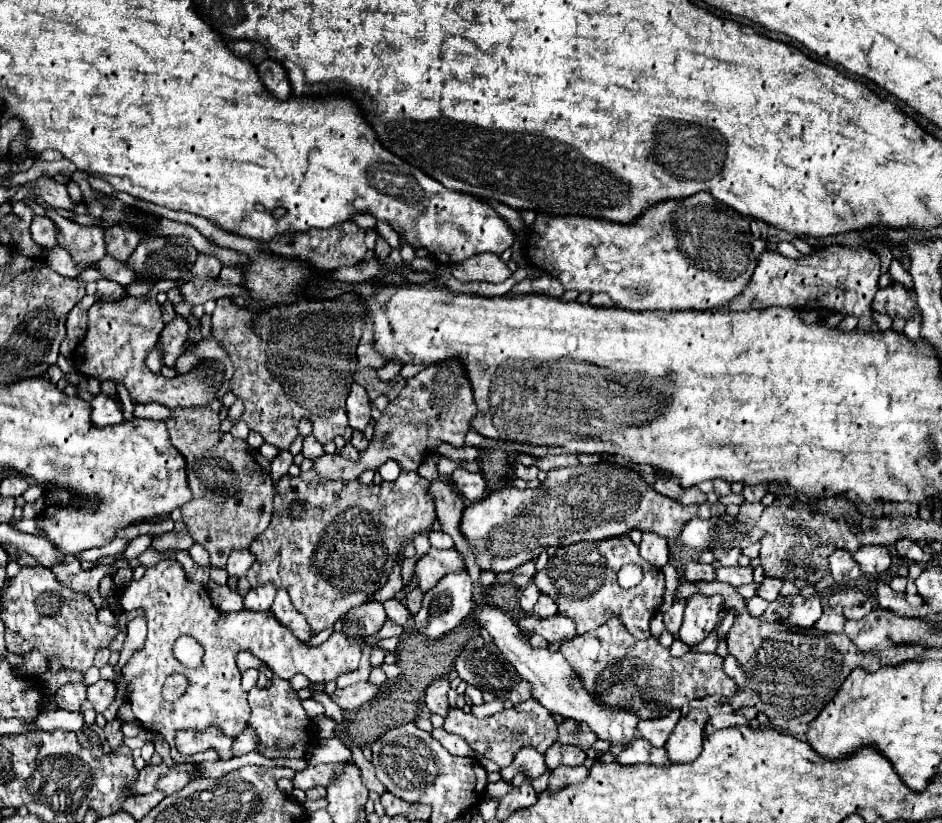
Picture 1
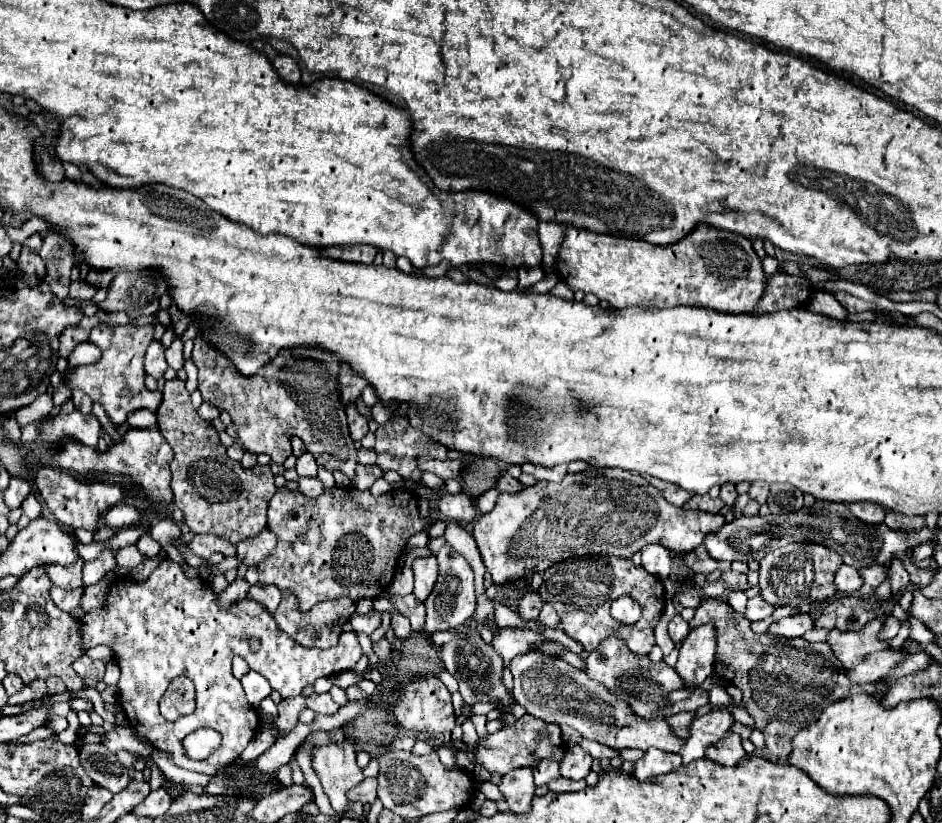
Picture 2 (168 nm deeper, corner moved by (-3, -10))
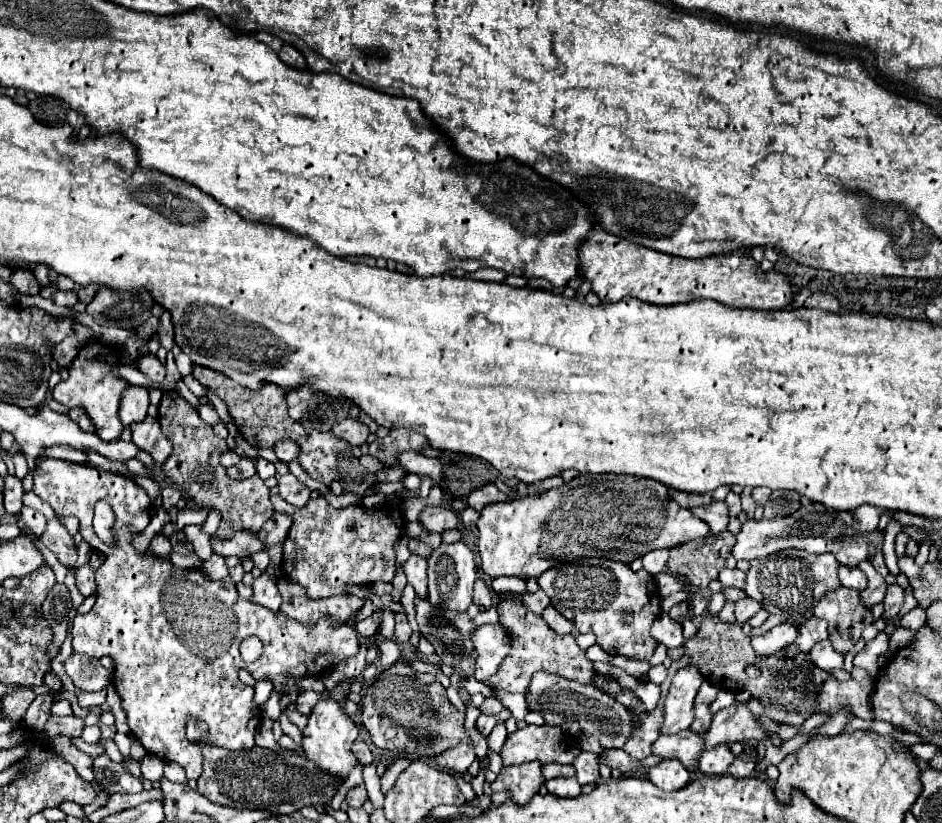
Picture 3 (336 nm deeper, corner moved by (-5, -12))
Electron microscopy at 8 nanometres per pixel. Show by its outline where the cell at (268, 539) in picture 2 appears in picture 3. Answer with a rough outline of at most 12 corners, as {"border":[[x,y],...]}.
{"border":[[273,514],[259,530],[265,548],[285,542],[291,516]]}

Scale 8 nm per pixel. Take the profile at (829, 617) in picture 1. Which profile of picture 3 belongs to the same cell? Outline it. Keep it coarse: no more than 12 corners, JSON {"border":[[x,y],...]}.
{"border":[[809,618],[799,626],[799,638],[785,648],[794,658],[809,652],[829,636],[825,620]]}

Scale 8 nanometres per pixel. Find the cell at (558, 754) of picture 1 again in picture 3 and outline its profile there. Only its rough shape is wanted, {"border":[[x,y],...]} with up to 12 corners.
{"border":[[581,752],[573,762],[577,782],[599,782],[599,756]]}

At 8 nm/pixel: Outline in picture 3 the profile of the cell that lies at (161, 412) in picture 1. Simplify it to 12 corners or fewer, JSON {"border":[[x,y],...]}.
{"border":[[129,386],[119,418],[125,426],[147,418],[149,390]]}

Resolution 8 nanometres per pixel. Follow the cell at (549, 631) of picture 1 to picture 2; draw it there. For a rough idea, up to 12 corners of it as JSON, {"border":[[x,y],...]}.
{"border":[[499,628],[491,646],[507,668],[543,636],[531,628]]}

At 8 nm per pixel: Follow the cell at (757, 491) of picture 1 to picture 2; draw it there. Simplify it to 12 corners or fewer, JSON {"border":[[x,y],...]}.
{"border":[[753,482],[749,496],[759,504],[767,502],[769,484]]}

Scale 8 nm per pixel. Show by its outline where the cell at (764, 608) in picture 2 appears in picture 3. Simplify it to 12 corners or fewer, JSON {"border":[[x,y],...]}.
{"border":[[753,598],[737,602],[735,616],[739,624],[747,624],[761,604]]}

